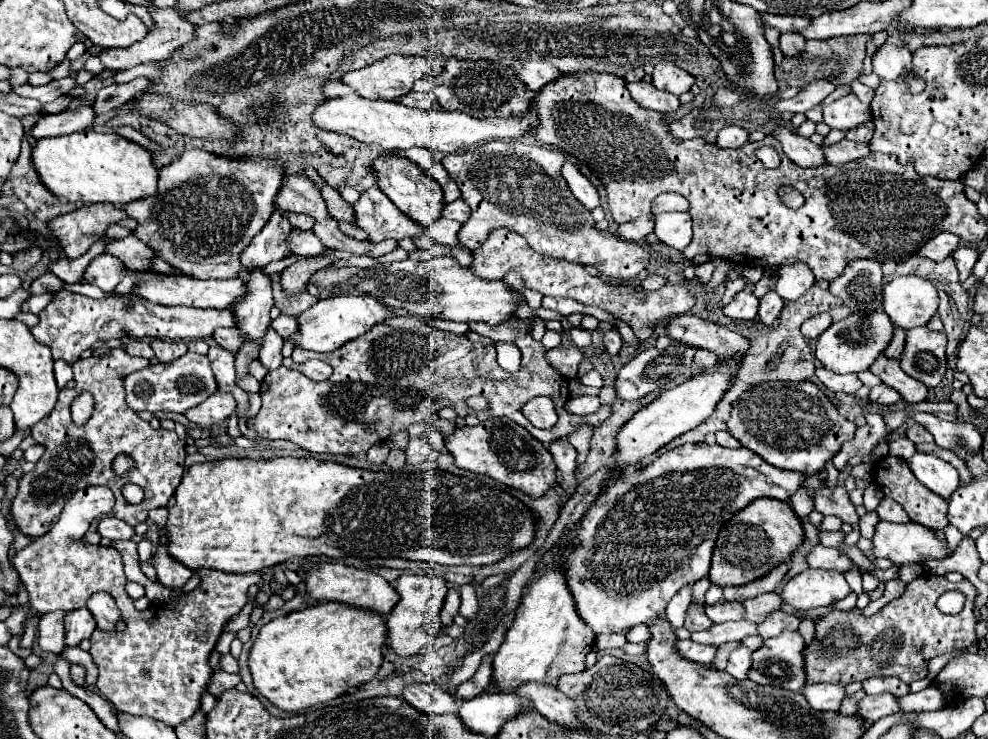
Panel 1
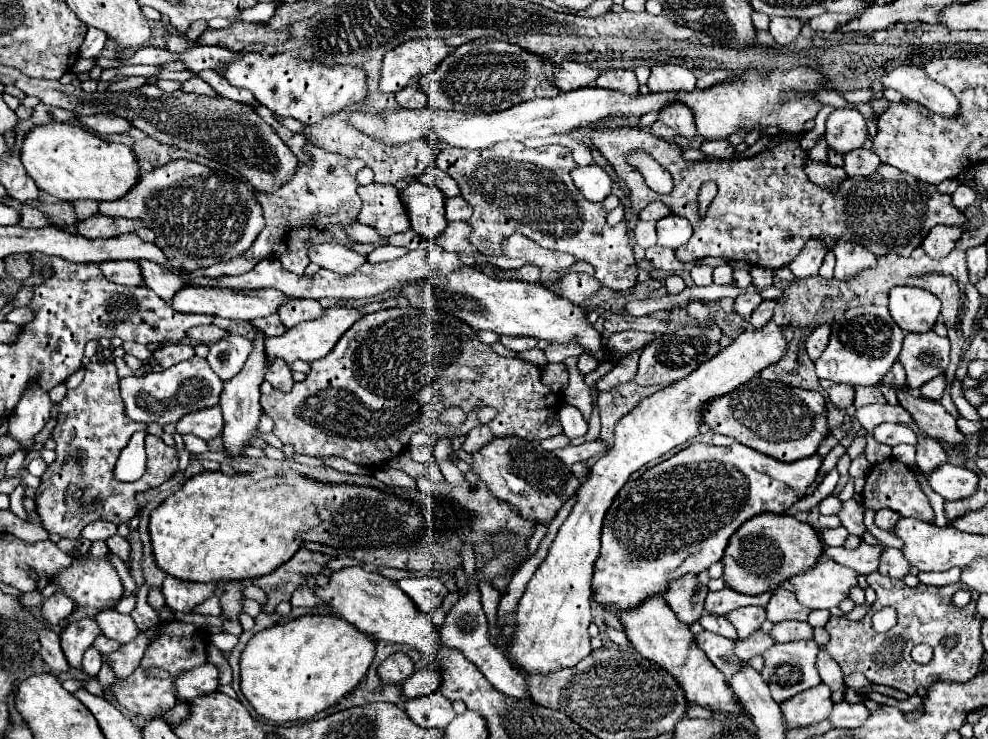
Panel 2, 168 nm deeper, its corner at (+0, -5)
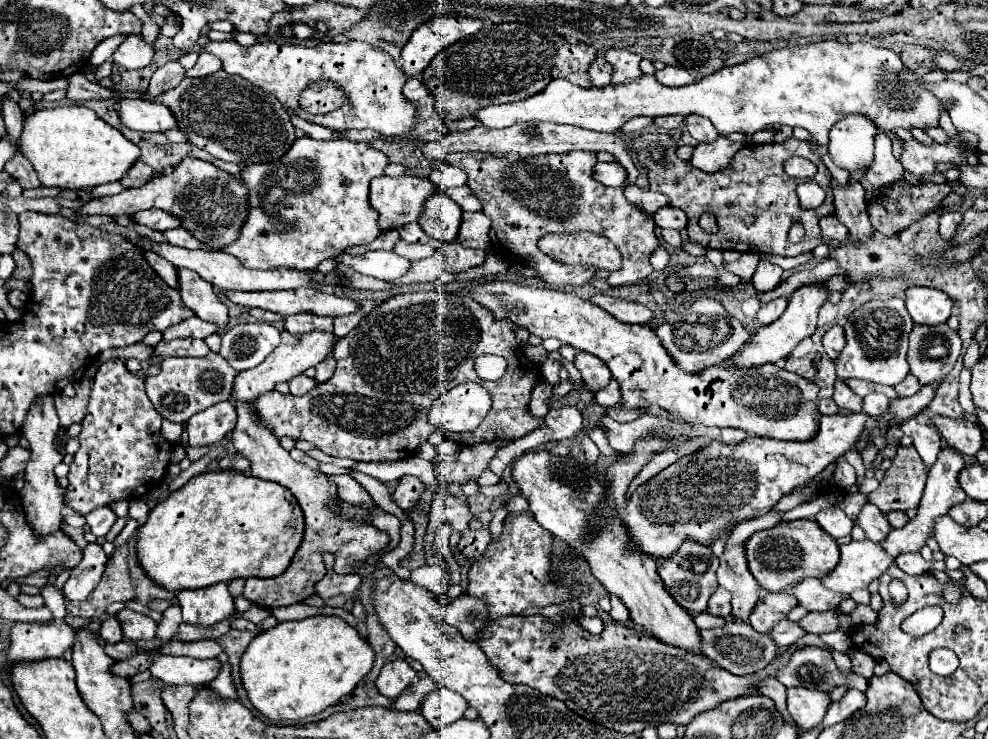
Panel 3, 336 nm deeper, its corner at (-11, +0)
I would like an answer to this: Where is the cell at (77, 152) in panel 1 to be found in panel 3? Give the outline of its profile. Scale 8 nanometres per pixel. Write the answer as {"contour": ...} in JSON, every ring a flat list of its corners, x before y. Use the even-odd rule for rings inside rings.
{"contour":[[64,106,36,110,24,118,24,130,18,140,20,152,32,162,44,186,66,190,90,190,100,184,118,182,140,158,140,148,106,124,86,106]]}

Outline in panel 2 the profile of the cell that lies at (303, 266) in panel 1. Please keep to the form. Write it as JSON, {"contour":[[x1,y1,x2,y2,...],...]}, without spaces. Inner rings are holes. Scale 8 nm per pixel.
{"contour":[[289,299,289,303,281,305,279,317,281,317,281,323,287,329,291,329,297,323,303,323,303,321,309,321,309,319,317,319,323,313,325,313,325,309,315,299]]}

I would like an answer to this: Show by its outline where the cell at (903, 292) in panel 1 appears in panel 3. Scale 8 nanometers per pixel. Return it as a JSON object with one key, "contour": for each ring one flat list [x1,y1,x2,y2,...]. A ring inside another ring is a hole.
{"contour":[[912,286,906,290,906,308,916,324,942,324,950,318,952,300,936,288]]}

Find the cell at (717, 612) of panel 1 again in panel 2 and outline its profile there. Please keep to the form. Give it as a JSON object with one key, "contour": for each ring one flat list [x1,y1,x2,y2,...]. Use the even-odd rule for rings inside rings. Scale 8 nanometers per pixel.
{"contour":[[741,607,737,611,727,613,727,619,735,625,739,639,745,639,761,627,761,623,765,621,765,615,767,615,765,607]]}

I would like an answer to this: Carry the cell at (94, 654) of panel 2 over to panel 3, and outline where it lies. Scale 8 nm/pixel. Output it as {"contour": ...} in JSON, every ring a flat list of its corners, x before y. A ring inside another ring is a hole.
{"contour":[[110,616,108,620,102,622,100,638,102,638,104,642,108,642,108,644,116,644,116,642,120,642,120,640,124,638,122,628,120,628,120,624,118,624,118,620,116,620,114,616]]}

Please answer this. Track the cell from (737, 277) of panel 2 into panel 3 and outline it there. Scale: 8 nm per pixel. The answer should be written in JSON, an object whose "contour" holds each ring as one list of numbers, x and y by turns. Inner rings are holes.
{"contour":[[748,252,748,254,742,254,740,260,726,264,726,270,728,270,728,272,734,272,736,276,740,276,742,282,748,284,748,282,752,280,752,274,756,272,758,260,760,260,760,254,756,254,756,252]]}

